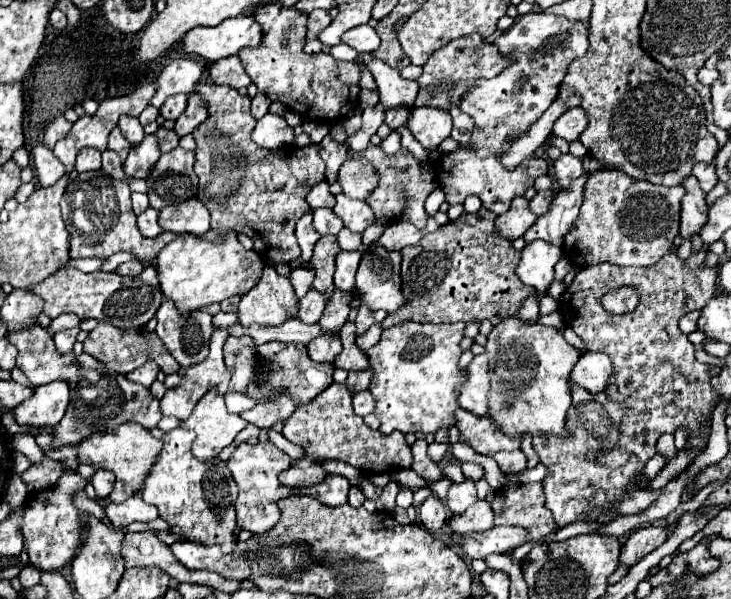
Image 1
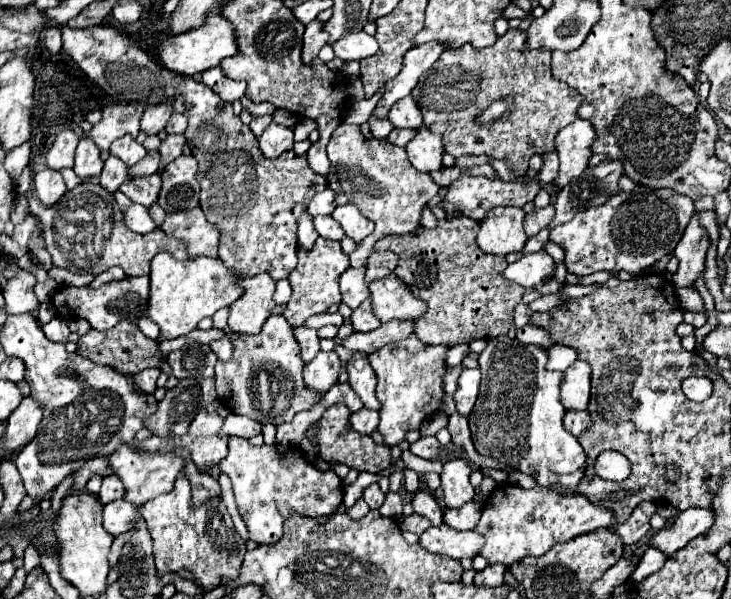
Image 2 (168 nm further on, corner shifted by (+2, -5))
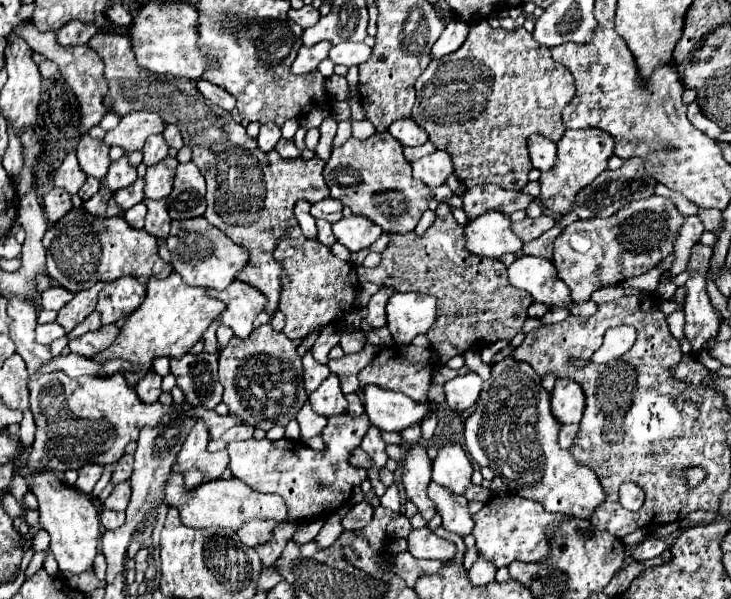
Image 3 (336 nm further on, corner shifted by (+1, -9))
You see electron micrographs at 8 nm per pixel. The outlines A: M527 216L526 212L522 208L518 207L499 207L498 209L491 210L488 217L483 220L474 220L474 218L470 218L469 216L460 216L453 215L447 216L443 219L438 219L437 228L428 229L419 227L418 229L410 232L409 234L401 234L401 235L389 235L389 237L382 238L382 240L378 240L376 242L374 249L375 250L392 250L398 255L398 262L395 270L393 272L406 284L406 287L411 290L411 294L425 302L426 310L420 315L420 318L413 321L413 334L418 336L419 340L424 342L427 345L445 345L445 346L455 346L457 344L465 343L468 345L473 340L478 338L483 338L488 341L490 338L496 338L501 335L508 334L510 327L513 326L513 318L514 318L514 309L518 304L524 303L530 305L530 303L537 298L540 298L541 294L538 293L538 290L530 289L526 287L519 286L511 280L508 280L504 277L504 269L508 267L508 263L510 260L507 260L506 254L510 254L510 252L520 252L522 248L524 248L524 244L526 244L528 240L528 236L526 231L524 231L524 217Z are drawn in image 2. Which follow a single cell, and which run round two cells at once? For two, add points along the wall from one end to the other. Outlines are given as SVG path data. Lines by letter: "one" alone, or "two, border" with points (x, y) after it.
A: two, border (480, 221), (480, 227), (475, 235), (475, 242), (483, 251), (501, 254), (504, 257)

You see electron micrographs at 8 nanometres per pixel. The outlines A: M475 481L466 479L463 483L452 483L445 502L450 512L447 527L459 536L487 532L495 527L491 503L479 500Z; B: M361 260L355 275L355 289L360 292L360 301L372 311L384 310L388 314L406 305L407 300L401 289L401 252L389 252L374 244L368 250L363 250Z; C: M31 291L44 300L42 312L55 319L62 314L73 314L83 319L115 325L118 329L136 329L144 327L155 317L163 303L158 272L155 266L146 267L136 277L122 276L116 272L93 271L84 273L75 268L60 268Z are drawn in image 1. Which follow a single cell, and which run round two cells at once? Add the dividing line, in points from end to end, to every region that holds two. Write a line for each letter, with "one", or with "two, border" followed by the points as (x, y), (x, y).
A: two, border (478, 500), (461, 512), (450, 514)
B: one
C: one

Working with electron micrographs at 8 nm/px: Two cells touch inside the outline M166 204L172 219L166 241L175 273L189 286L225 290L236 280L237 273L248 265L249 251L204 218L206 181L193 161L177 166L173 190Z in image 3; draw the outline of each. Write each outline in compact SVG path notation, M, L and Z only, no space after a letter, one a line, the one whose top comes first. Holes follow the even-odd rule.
M193 161L177 166L173 190L166 204L172 220L204 216L206 181Z
M204 216L172 220L166 241L175 273L189 286L225 290L236 280L237 273L248 265L249 251L235 244Z

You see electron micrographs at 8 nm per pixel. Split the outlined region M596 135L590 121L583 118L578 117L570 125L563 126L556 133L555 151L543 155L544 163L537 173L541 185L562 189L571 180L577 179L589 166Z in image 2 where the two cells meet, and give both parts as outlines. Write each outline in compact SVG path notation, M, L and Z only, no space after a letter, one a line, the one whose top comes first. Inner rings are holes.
M579 117L556 133L555 151L559 156L559 173L553 185L557 189L577 179L589 166L589 158L593 156L591 146L596 135L590 121Z
M550 151L543 155L544 163L542 169L538 171L537 180L541 185L553 185L559 173L559 156L556 151Z

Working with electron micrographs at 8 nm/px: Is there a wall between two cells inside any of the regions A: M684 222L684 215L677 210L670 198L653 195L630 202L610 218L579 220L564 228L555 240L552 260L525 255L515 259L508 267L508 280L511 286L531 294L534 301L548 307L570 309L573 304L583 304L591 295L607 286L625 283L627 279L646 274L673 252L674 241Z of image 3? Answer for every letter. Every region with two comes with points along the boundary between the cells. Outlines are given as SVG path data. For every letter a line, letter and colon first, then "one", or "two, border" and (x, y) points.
A: two, border (552, 260), (557, 276), (567, 286), (571, 300), (574, 303)

